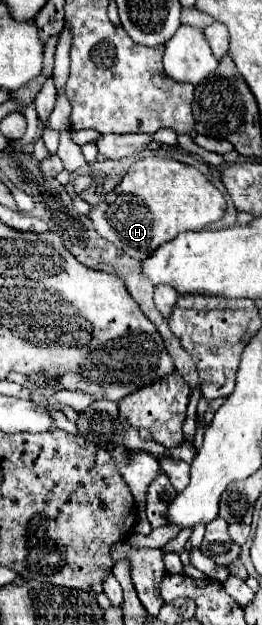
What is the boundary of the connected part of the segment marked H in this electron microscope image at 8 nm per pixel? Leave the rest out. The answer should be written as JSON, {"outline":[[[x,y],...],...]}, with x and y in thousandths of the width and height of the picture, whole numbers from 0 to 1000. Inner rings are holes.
{"outline":[[[561,250],[523,256],[462,294],[447,294],[385,326],[347,333],[340,349],[401,384],[431,387],[515,416],[553,416],[622,387],[706,368],[775,368],[859,346],[851,310],[737,266],[653,253]]]}

